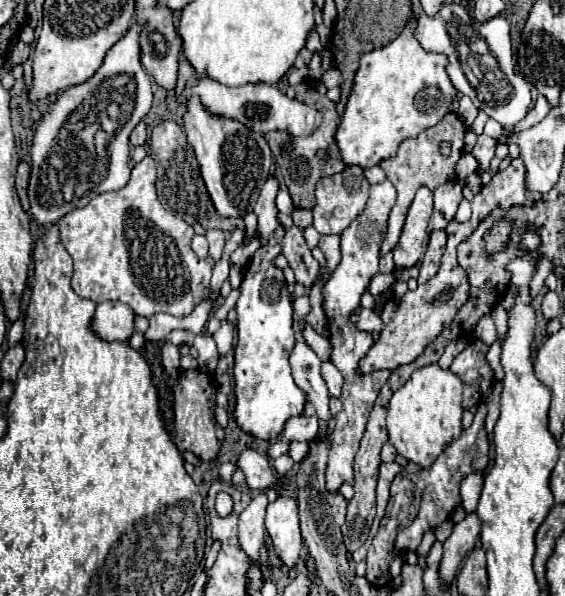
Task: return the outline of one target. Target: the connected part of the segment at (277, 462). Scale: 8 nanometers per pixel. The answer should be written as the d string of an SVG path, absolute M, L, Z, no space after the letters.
M283 454L283 456L275 458L275 460L273 460L273 468L275 468L275 472L277 472L279 476L285 476L285 474L293 468L291 456L289 456L289 454Z

